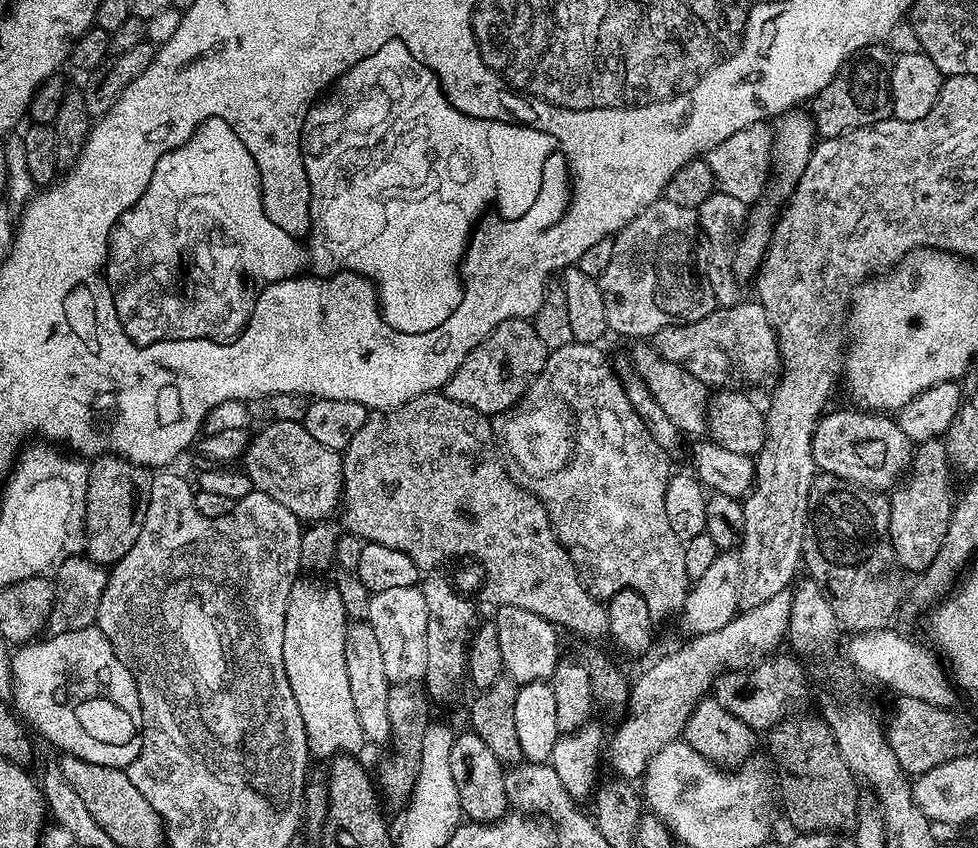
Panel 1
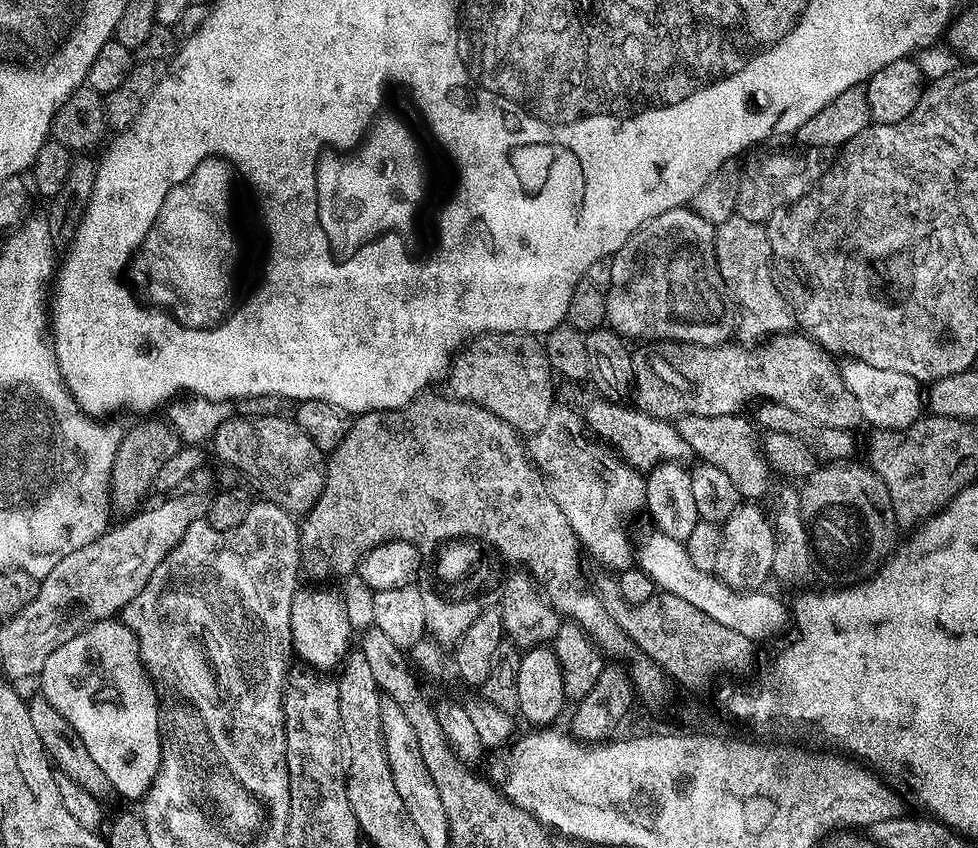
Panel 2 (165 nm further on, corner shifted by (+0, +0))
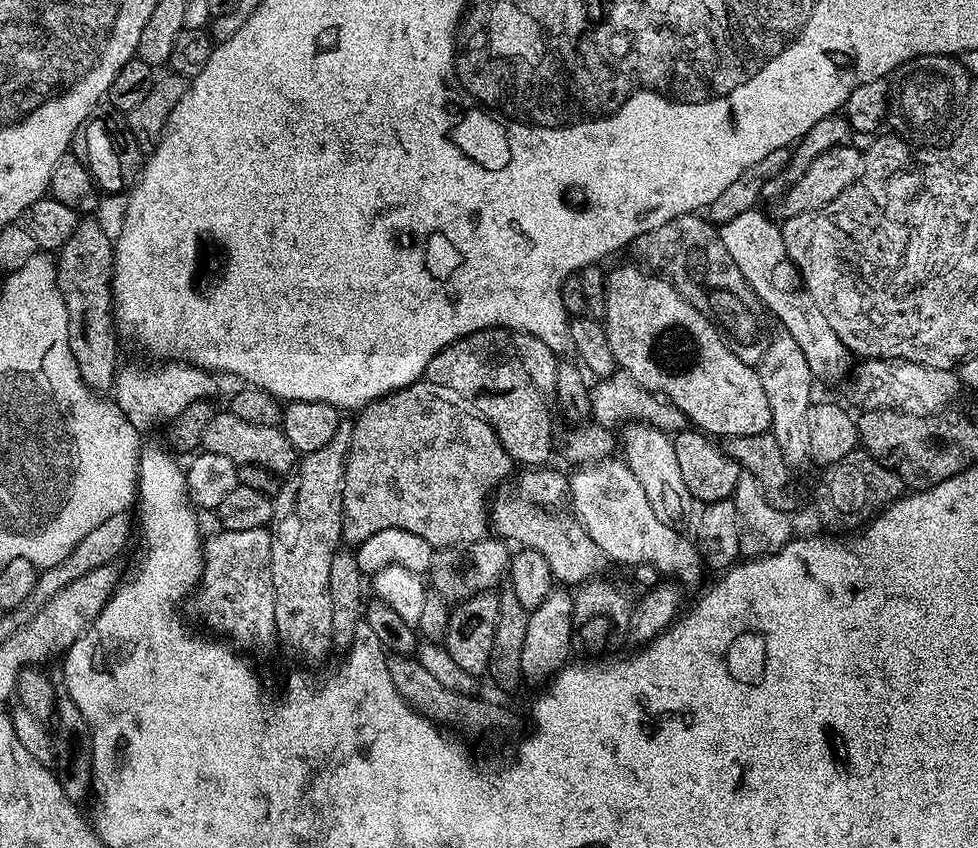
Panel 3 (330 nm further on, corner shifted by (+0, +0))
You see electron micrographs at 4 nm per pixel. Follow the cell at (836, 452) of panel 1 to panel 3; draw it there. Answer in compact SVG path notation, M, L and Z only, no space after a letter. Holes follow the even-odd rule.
M620 264L606 276L606 306L602 323L617 369L627 379L646 391L659 394L675 406L693 429L713 438L765 435L771 429L772 419L770 402L759 371L753 365L742 362L742 358L730 350L728 340L711 319L695 304L682 298L679 290L663 275L653 274L636 264Z

